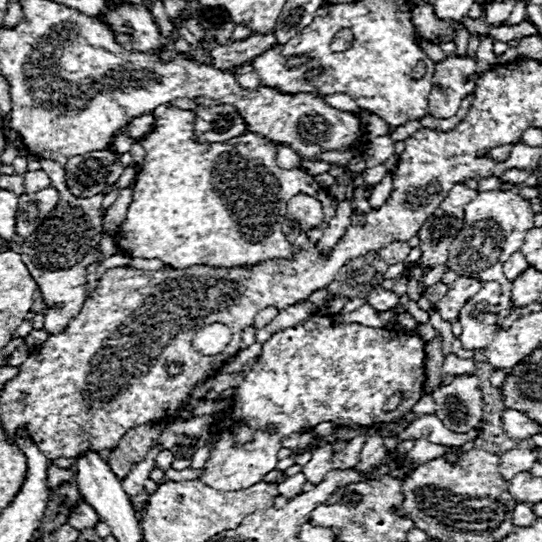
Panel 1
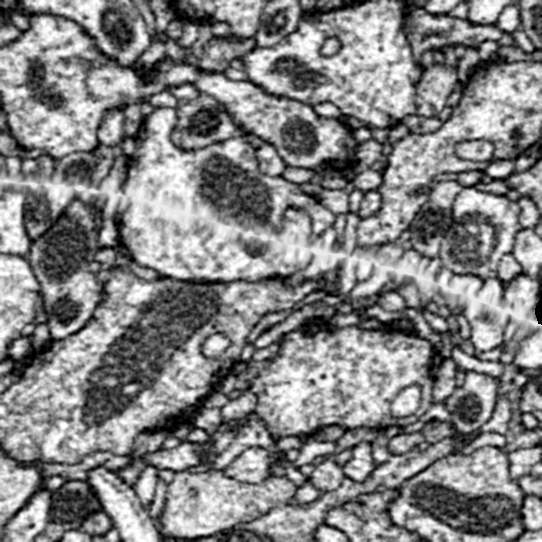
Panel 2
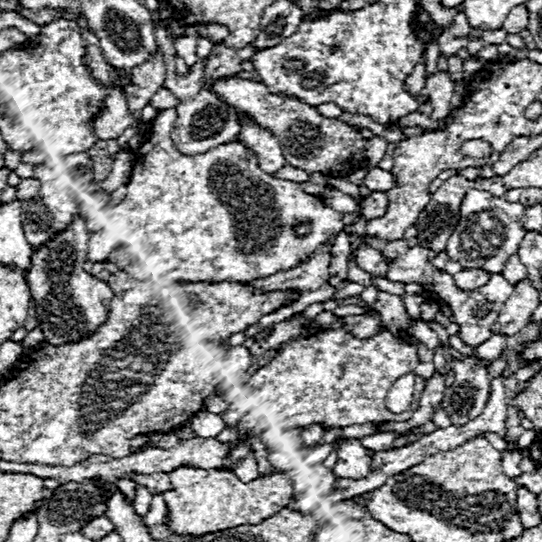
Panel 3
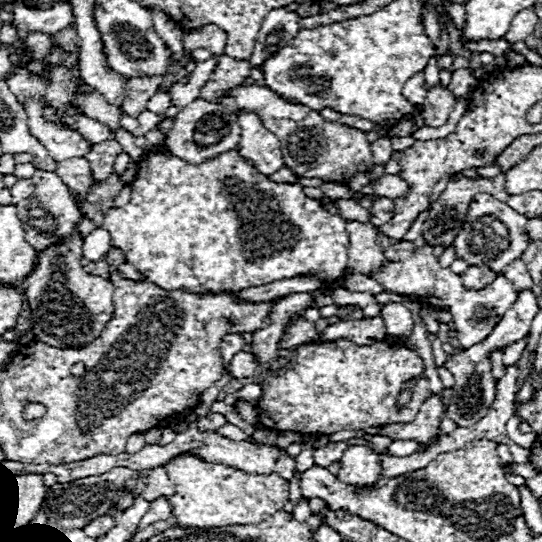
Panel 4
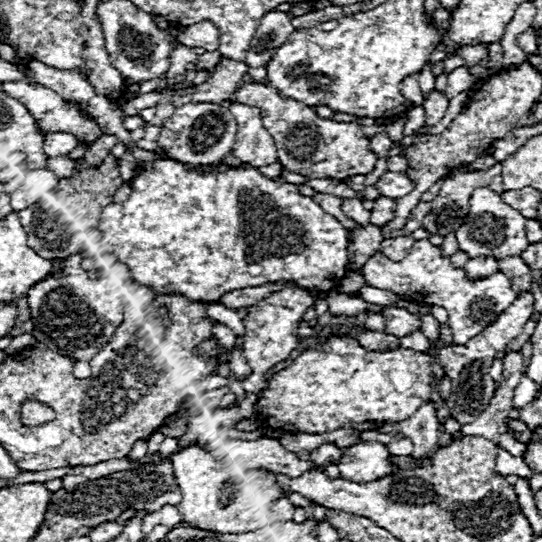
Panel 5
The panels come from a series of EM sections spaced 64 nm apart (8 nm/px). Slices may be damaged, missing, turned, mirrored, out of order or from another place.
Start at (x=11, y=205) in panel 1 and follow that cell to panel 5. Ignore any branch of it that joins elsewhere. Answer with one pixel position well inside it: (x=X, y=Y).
(x=11, y=267)

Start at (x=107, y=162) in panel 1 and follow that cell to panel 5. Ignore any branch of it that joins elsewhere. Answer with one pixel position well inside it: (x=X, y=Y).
(x=63, y=167)

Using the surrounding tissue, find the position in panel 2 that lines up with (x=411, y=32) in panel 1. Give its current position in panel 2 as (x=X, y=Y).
(x=399, y=35)

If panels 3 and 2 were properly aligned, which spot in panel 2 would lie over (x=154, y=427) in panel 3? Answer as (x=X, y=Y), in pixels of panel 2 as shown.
(x=157, y=425)

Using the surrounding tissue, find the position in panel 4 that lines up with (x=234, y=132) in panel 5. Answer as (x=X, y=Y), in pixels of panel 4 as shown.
(x=237, y=136)

